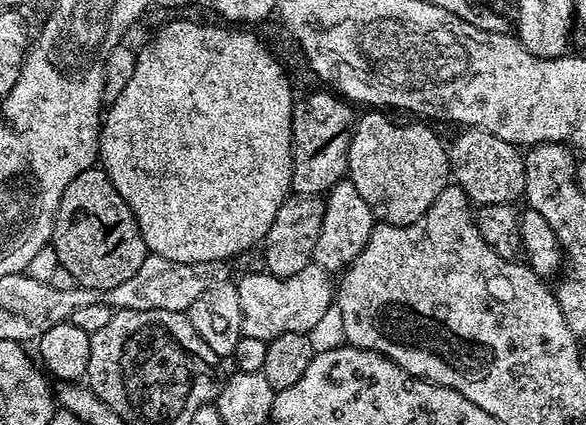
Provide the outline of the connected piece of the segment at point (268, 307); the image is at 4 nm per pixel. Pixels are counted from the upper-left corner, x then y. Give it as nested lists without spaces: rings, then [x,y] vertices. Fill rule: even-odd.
[[[312,262],[292,276],[273,276],[266,270],[251,272],[237,280],[241,298],[241,326],[244,336],[272,340],[281,334],[311,333],[313,326],[333,307],[333,280]]]

